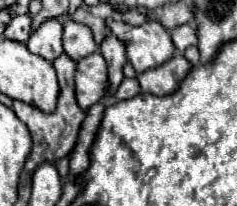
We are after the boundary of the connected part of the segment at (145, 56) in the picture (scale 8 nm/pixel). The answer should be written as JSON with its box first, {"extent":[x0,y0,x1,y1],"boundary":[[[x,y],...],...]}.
{"extent":[110,20,176,74],"boundary":[[[112,20],[110,30],[120,42],[124,42],[126,58],[134,66],[136,74],[164,64],[176,52],[168,30],[158,20],[150,20],[140,26]]]}

